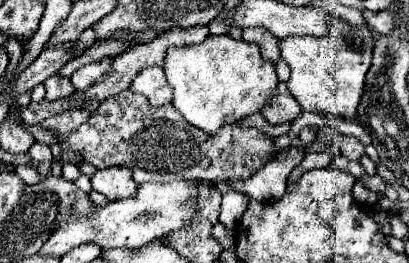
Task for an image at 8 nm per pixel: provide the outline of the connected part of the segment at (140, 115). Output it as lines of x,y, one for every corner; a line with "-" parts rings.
129,88
109,96
99,106
99,112
95,112
89,122
85,122
67,138
43,132
37,124
25,128
33,134
35,140
43,144
53,144
55,140
61,142
63,150
71,150
83,156
83,160
95,168
129,168
137,184
147,180
173,182
181,178
209,182
247,180
267,162
271,162
275,154
275,138
259,132
257,128
227,124
227,128
221,128
215,136
207,136
203,130
187,124
187,120
183,120
183,116
179,116
171,104
163,108
151,108
145,96
135,94

